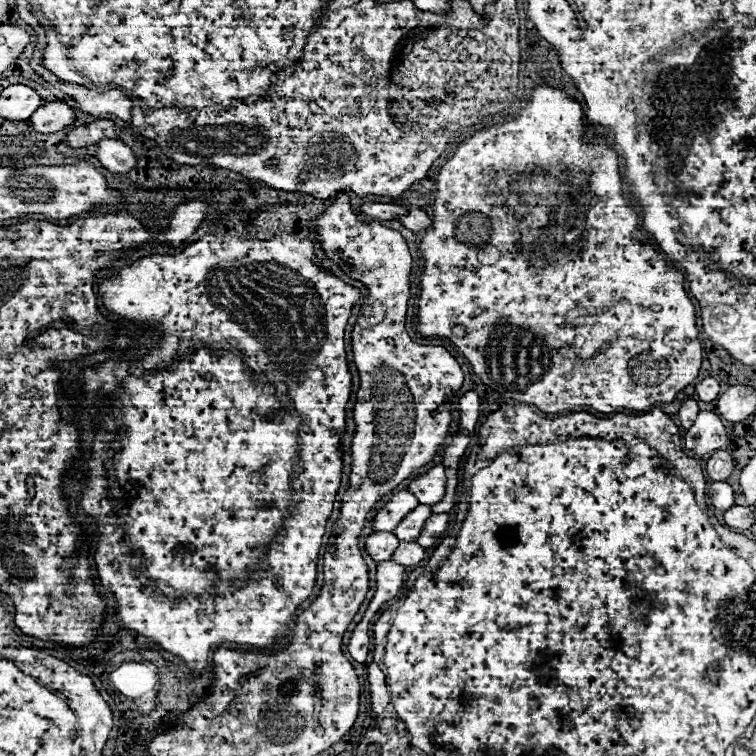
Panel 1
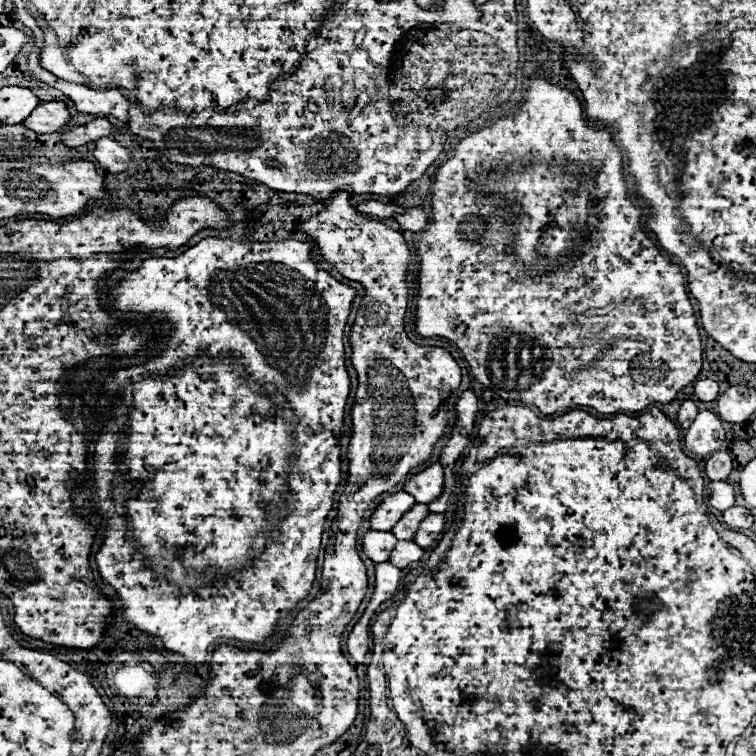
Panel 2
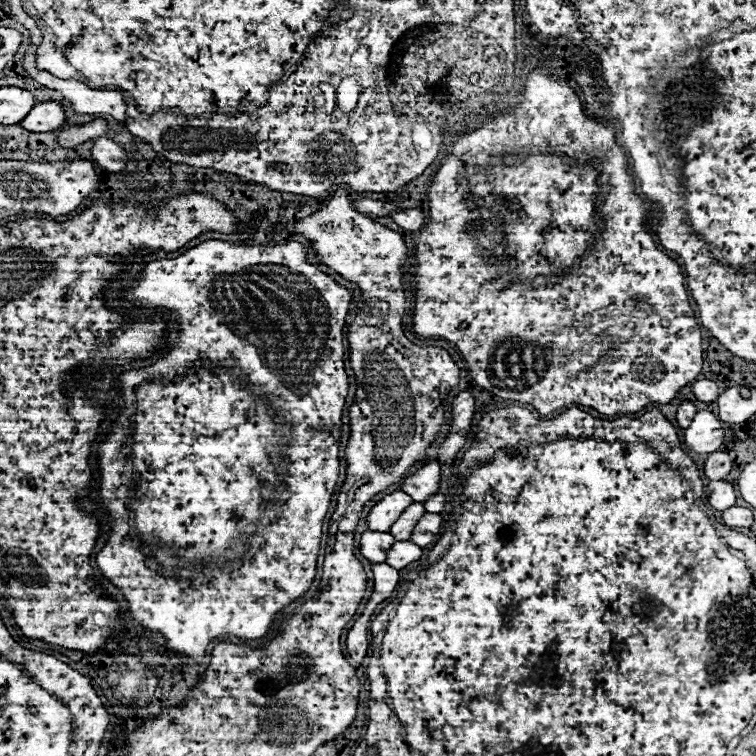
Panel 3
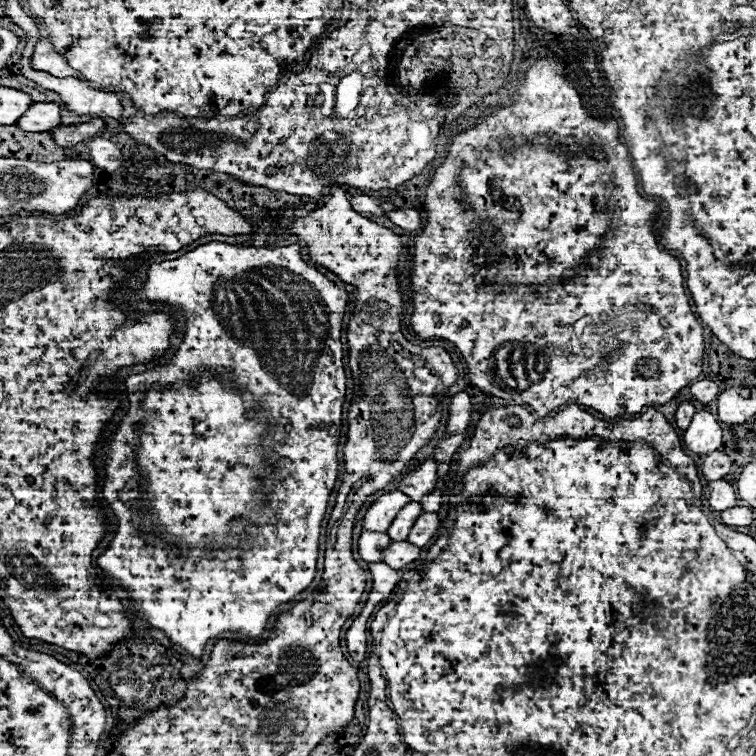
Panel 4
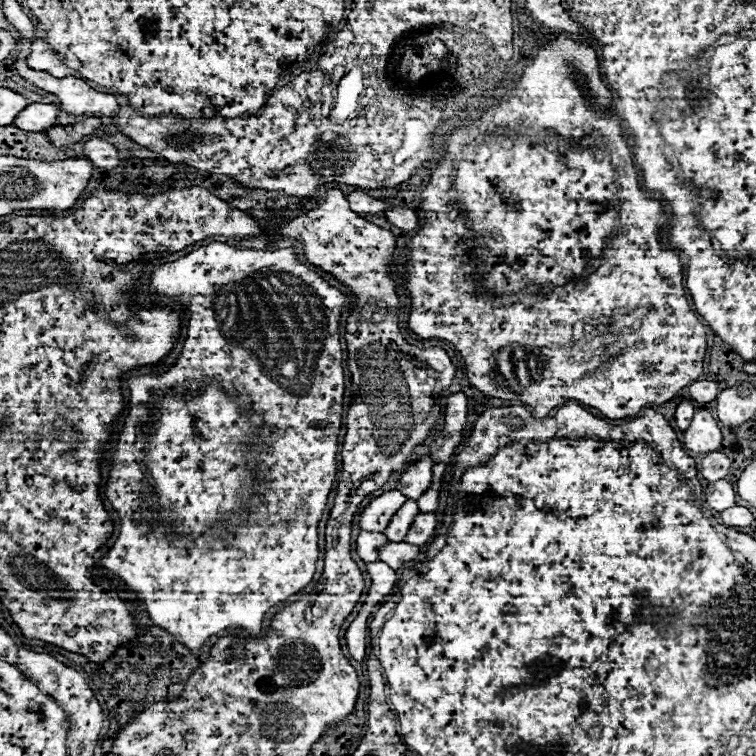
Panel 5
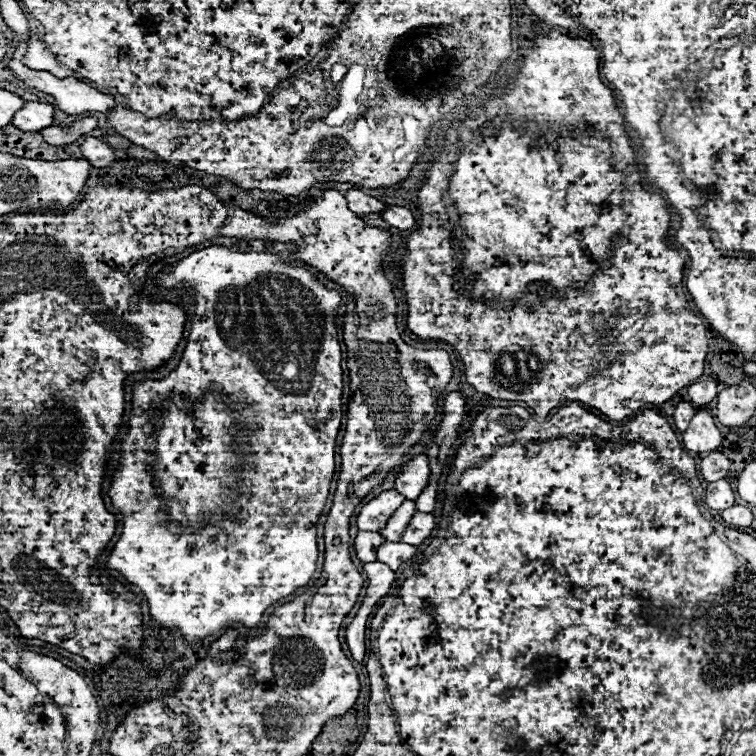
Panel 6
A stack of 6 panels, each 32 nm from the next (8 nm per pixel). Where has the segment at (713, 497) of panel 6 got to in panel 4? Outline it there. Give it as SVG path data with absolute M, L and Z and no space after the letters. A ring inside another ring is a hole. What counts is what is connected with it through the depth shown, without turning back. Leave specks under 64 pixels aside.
M716 480L716 482L708 482L706 486L706 500L708 504L718 510L718 512L724 512L732 506L736 506L736 494L734 494L734 488L732 484L728 484L726 480Z

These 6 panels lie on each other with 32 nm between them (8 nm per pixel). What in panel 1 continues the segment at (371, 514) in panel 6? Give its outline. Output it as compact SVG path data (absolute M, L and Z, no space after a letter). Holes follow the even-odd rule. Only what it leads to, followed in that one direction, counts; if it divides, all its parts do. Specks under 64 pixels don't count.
M406 490L390 496L386 506L378 510L374 518L374 528L378 532L394 532L396 526L404 520L404 516L412 512L416 506L418 506L418 500L414 500L414 496L410 496L410 492Z

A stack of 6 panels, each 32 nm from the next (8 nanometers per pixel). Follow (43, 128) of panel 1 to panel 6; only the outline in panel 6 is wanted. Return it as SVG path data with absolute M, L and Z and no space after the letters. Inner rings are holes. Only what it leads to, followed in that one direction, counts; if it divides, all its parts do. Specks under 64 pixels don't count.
M26 102L24 108L14 116L12 126L24 132L40 132L42 128L48 128L54 124L54 112L56 108L50 104Z

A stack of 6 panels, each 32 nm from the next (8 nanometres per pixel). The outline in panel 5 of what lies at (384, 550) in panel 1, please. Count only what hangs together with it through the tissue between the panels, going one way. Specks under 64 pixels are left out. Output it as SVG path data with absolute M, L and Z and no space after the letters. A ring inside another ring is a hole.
M362 530L356 544L358 544L356 552L364 562L378 562L378 548L386 546L388 538L382 532L364 532Z

